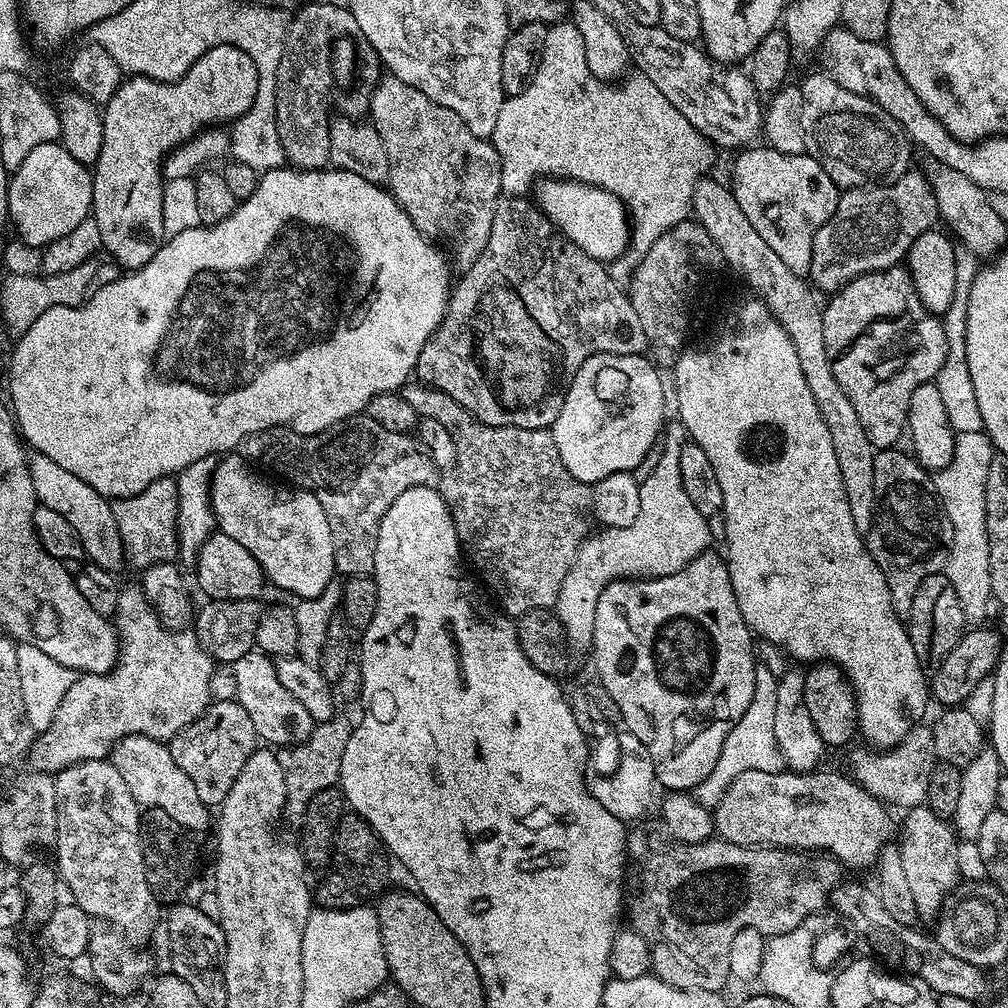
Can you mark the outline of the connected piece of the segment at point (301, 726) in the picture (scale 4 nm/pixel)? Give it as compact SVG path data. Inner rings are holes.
M253 650L243 654L242 658L231 665L232 676L236 679L236 692L234 699L250 714L250 722L254 722L254 730L257 737L265 745L291 746L301 744L312 733L314 722L310 714L306 714L306 706L278 682L278 674L273 657L267 656L265 652Z

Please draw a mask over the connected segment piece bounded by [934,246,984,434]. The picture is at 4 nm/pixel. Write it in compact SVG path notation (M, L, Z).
M963 246L957 247L956 265L954 266L954 286L953 301L950 302L949 309L942 315L944 333L946 334L946 358L938 370L935 384L942 397L942 402L946 409L948 425L957 434L974 434L984 431L982 422L982 410L978 410L978 397L974 395L974 382L970 382L970 366L966 366L966 306L968 305L968 295L970 286L974 282L978 271L978 258Z

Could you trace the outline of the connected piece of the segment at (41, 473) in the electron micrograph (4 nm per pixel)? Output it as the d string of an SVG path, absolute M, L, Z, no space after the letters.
M32 452L27 462L39 507L62 514L62 518L74 526L74 534L78 534L78 542L82 542L85 557L107 572L116 572L120 567L125 567L122 538L118 534L118 524L114 522L114 510L108 497L98 494L94 486L86 486L82 478L70 474L70 470L62 470L58 462L46 458L40 452Z

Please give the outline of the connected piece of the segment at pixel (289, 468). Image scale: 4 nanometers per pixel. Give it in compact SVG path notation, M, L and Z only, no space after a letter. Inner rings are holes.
M367 418L353 419L335 430L313 436L298 434L289 428L267 428L246 437L238 452L249 464L261 469L269 468L264 470L285 476L288 479L285 481L291 482L297 489L312 492L318 502L322 502L326 522L330 522L336 571L344 578L372 576L374 550L378 550L378 530L382 526L382 518L386 518L386 510L390 510L390 506L394 506L396 499L406 490L423 484L431 485L432 475L438 472L436 463L430 458L430 450L426 450L424 443L415 435L386 430L378 426L378 422Z

